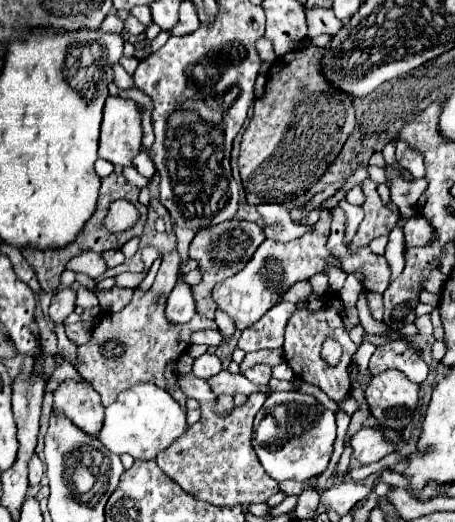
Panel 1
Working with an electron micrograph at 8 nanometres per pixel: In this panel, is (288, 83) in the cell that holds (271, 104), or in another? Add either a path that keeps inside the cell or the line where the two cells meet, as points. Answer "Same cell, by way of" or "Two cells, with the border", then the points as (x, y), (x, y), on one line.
Same cell, by way of (275, 91)

